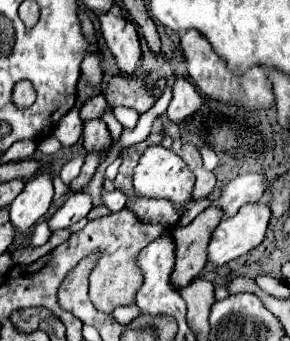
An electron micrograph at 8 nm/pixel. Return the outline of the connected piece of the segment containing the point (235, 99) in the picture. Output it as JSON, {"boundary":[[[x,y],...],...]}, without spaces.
{"boundary":[[[186,31],[180,37],[180,41],[182,41],[182,53],[186,57],[188,75],[198,85],[202,95],[206,95],[206,97],[210,97],[214,101],[244,107],[248,111],[270,109],[274,105],[274,95],[272,95],[270,87],[268,87],[264,67],[252,67],[242,77],[238,77],[238,75],[232,75],[232,71],[226,71],[226,63],[212,51],[210,43],[206,43],[206,39],[198,31]]]}

